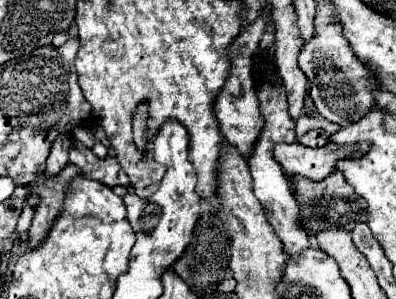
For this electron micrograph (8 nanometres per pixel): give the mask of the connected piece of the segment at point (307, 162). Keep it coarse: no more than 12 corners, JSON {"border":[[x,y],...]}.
{"border":[[276,144],[284,172],[324,180],[338,160],[358,160],[368,144],[308,148]]}

